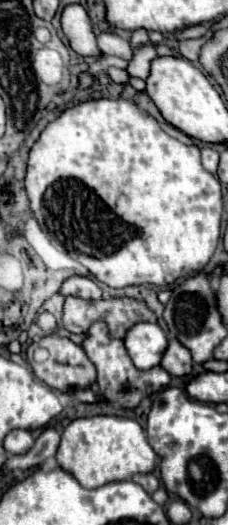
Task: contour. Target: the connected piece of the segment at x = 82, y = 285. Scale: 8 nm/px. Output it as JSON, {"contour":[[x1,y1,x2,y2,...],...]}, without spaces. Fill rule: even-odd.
{"contour":[[86,276,68,278,62,284,60,294,64,294,64,296,80,296,80,298,86,298,86,300,100,300,102,298,100,286,92,278,86,278]]}

